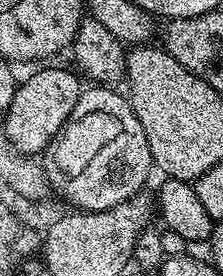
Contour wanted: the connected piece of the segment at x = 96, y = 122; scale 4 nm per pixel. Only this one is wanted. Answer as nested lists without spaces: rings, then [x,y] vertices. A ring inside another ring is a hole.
[[[91,84],[80,93],[77,104],[73,108],[73,112],[65,120],[65,124],[57,132],[57,136],[47,145],[45,153],[41,158],[41,165],[47,175],[47,180],[52,191],[55,190],[67,202],[72,202],[74,209],[79,212],[90,212],[92,210],[108,210],[117,204],[126,202],[128,198],[136,197],[140,193],[139,190],[147,182],[147,177],[153,174],[153,163],[151,161],[151,153],[149,152],[149,140],[145,140],[145,131],[141,129],[141,120],[137,120],[137,116],[133,112],[130,101],[122,93],[118,94],[118,89],[108,88],[103,84]]]

